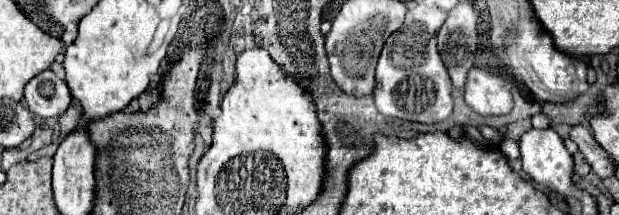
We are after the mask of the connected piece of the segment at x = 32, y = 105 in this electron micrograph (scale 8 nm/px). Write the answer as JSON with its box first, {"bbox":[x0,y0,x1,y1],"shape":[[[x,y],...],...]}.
{"bbox":[25,71,71,119],"shape":[[[43,71],[25,85],[25,105],[31,113],[49,119],[59,117],[71,103],[69,87],[53,71]]]}

